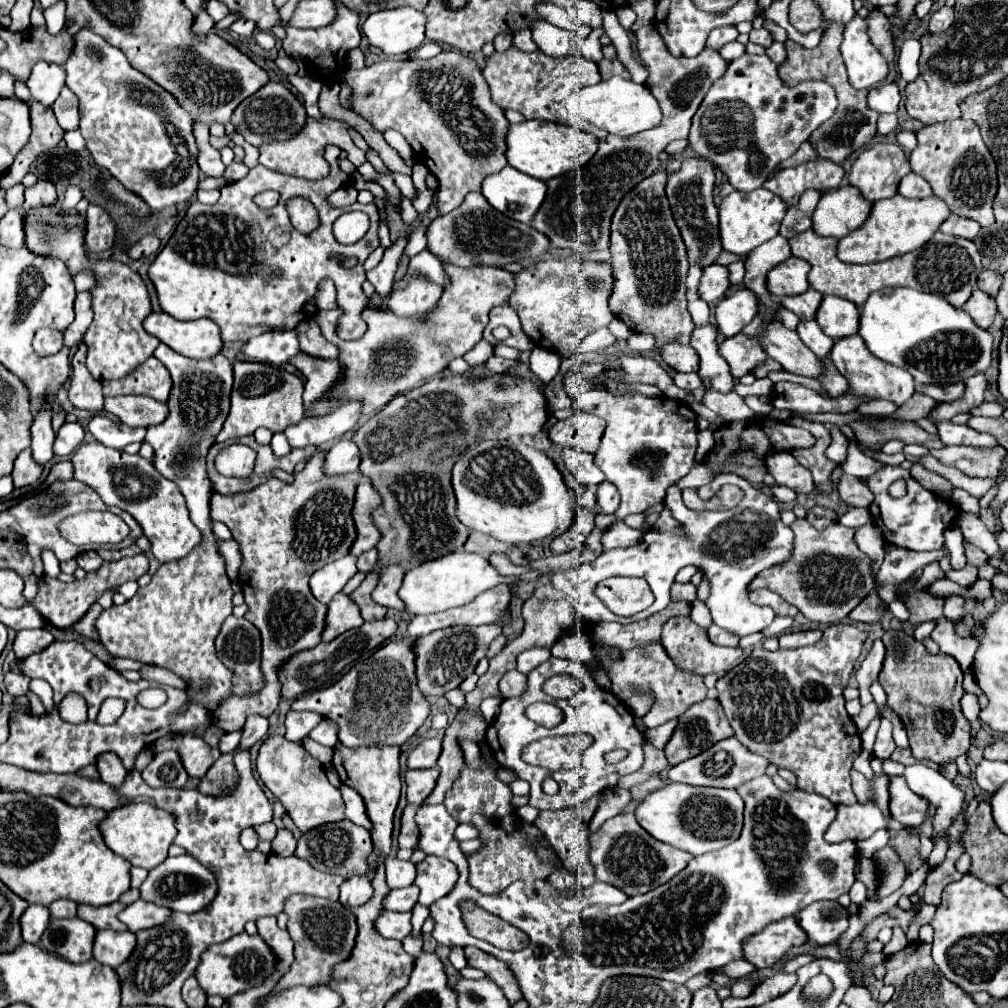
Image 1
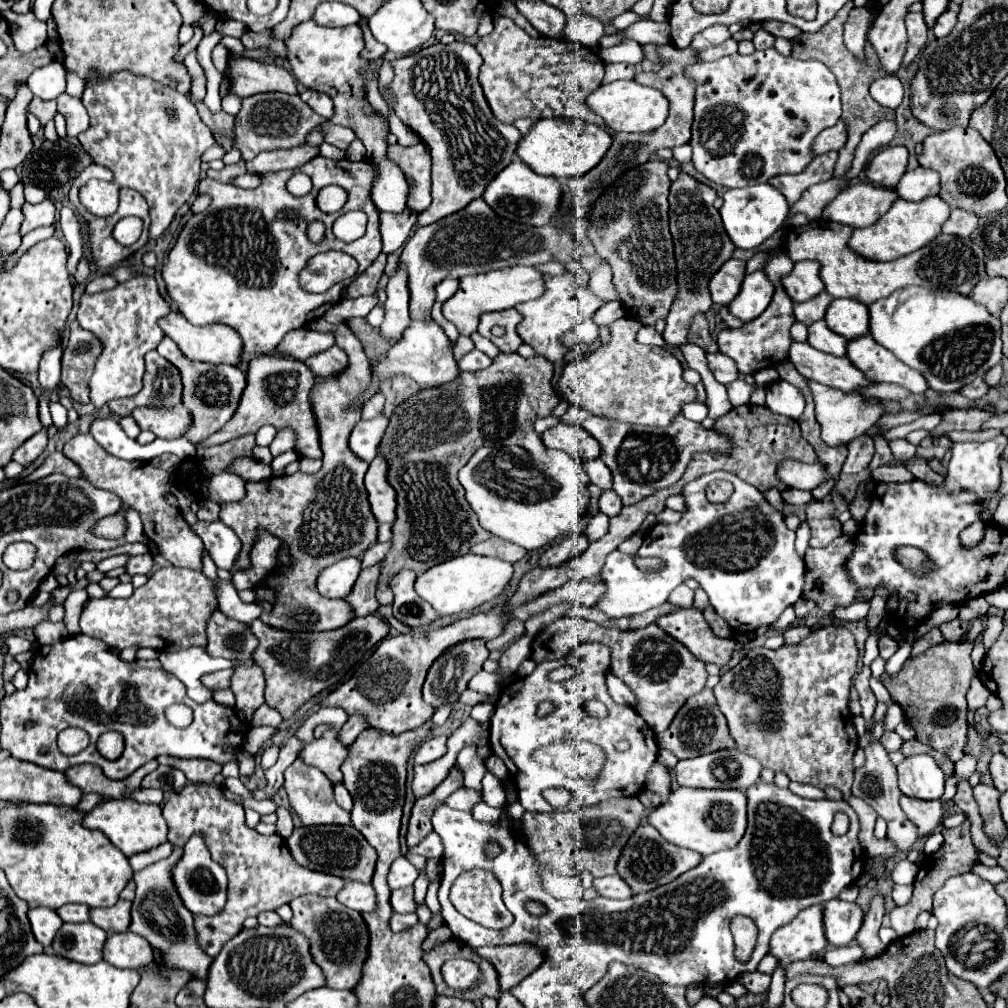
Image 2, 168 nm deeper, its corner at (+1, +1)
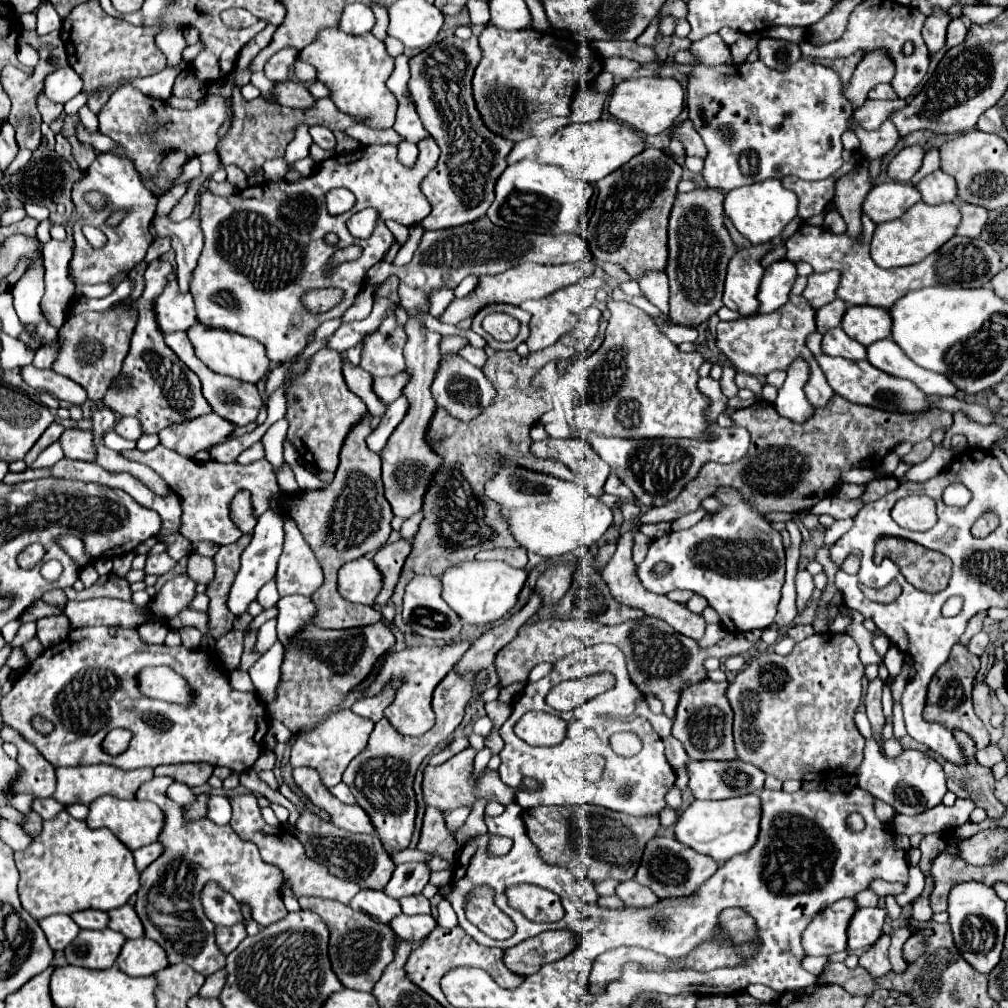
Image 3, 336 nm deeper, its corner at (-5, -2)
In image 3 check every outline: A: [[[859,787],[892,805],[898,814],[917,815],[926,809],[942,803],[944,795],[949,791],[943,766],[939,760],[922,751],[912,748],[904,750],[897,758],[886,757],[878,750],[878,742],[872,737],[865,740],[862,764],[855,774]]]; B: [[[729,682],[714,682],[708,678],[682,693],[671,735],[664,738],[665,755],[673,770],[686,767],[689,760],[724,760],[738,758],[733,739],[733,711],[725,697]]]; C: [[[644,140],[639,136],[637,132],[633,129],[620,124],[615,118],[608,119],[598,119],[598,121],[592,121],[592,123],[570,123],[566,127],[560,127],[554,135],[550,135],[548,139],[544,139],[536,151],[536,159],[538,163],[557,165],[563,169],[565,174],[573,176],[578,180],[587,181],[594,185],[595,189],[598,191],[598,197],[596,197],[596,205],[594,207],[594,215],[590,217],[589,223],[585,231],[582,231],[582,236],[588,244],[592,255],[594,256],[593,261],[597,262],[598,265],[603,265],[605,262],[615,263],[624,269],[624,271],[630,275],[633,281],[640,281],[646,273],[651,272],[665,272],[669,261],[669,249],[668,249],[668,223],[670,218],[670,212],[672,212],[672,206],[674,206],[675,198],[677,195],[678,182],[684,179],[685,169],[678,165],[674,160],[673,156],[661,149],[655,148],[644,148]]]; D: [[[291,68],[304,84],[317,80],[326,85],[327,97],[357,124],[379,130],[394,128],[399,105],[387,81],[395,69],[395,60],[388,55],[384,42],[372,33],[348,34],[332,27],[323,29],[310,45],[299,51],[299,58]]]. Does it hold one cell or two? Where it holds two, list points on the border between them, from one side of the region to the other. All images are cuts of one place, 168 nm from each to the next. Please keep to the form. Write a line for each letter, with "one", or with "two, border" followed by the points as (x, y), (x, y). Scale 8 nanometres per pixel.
A: one
B: two, border (671, 735), (681, 744), (689, 759)
C: two, border (644, 149), (618, 167), (593, 184)
D: two, border (298, 58), (313, 68), (316, 79)

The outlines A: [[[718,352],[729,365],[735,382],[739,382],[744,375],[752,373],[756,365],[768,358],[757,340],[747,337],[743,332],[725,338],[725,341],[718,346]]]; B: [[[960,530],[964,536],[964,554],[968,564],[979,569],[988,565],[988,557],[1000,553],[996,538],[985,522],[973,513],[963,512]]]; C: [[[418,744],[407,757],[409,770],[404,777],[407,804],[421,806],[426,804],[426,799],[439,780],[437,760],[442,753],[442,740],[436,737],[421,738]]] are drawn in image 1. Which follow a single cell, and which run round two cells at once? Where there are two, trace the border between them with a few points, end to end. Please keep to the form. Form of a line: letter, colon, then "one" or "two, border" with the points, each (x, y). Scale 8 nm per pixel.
A: one
B: two, border (965, 540), (978, 546), (988, 556)
C: two, border (436, 766), (422, 768), (409, 770)

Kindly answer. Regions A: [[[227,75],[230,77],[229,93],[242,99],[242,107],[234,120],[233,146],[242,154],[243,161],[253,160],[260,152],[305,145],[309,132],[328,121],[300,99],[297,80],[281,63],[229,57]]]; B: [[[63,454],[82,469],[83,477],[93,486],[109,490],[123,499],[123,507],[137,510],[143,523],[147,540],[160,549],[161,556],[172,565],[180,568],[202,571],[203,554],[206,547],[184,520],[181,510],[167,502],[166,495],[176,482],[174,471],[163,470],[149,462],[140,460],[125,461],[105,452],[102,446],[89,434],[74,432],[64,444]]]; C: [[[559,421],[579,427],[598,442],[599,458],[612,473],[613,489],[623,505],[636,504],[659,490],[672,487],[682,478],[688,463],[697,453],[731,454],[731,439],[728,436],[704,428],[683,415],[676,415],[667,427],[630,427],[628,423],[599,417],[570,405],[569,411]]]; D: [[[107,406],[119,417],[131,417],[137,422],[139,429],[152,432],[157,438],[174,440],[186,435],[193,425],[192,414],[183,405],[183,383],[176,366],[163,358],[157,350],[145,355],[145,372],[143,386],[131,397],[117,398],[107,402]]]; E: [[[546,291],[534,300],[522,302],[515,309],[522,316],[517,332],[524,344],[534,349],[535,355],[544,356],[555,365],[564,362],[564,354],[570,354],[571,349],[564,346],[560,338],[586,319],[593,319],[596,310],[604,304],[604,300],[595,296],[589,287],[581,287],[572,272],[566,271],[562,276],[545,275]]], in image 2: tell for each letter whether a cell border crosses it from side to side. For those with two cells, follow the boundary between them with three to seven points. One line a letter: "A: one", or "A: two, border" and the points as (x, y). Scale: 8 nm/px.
A: two, border (297, 95), (281, 91), (267, 91), (253, 93), (242, 99)
B: one
C: one
D: two, border (182, 405), (143, 406), (135, 408), (131, 415)
E: one

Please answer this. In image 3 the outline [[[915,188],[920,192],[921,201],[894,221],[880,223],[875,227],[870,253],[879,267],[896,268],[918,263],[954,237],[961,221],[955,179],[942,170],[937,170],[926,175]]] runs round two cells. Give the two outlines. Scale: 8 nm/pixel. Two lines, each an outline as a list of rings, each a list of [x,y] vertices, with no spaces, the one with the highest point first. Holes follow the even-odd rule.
[[[942,170],[926,175],[915,188],[920,192],[921,201],[928,205],[958,202],[956,181]]]
[[[919,201],[894,221],[876,225],[871,240],[872,260],[882,268],[905,267],[918,263],[954,237],[960,221],[961,213],[957,202],[928,205]]]

